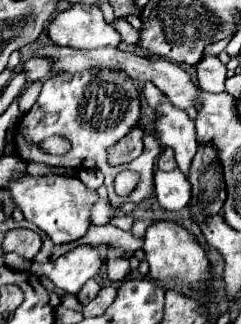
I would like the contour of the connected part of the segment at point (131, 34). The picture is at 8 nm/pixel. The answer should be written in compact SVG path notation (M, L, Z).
M115 19L115 29L119 31L121 39L127 43L127 45L135 45L137 43L137 31L123 19Z

